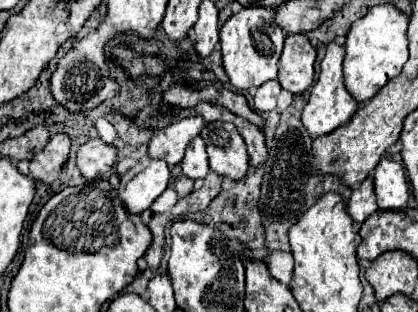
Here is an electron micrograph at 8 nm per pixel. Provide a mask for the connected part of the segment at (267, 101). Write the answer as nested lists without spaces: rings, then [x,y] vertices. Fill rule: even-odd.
[[[272,80],[272,82],[266,82],[262,84],[256,94],[254,94],[254,110],[258,112],[268,112],[268,110],[274,110],[276,108],[276,98],[280,94],[280,84],[278,80]]]

